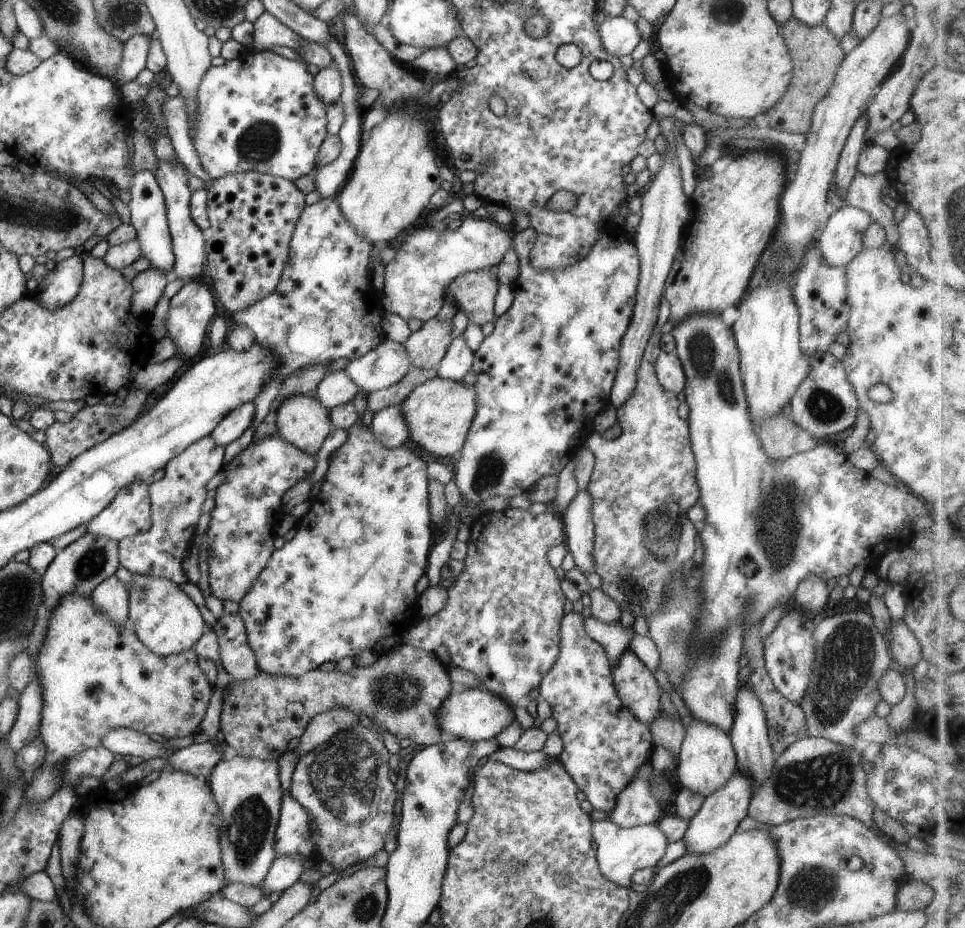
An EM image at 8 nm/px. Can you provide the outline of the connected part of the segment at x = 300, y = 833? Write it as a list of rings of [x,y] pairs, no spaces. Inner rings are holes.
[[[289,790],[281,792],[280,814],[273,842],[275,857],[291,854],[308,857],[315,850],[311,840],[311,818],[307,816],[307,810],[291,798]]]

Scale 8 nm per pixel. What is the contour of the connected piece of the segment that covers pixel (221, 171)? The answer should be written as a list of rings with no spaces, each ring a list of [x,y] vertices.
[[[244,48],[243,52],[239,54],[235,60],[225,61],[221,66],[209,66],[201,78],[201,82],[197,86],[195,92],[195,114],[188,124],[189,142],[199,158],[199,166],[203,168],[203,172],[207,172],[207,176],[211,179],[221,178],[225,174],[232,174],[233,172],[256,171],[263,174],[274,175],[285,180],[294,182],[297,178],[313,172],[315,167],[315,158],[321,142],[326,138],[326,108],[319,102],[319,98],[315,98],[315,92],[312,88],[313,76],[306,70],[306,64],[299,60],[287,60],[281,56],[267,51],[254,52],[248,48]]]

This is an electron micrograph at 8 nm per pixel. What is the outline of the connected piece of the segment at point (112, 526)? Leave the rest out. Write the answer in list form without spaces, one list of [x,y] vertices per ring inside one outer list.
[[[150,480],[133,482],[121,488],[94,518],[87,522],[85,532],[95,538],[113,542],[144,532],[151,526],[147,486]]]

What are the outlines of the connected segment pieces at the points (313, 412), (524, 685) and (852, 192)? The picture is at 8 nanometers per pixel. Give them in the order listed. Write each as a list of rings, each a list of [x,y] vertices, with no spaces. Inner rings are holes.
[[[293,394],[275,412],[276,435],[289,446],[316,456],[325,437],[333,430],[327,410],[313,395]]]
[[[510,507],[499,512],[485,511],[470,525],[466,543],[463,572],[447,589],[447,602],[439,612],[420,618],[418,625],[403,632],[400,644],[428,651],[441,642],[452,666],[476,675],[481,689],[503,698],[503,702],[513,709],[521,697],[538,688],[541,678],[551,670],[558,656],[559,626],[566,599],[559,588],[555,570],[547,562],[546,552],[550,547],[564,544],[563,524],[551,509],[535,515]]]
[[[856,170],[847,192],[845,192],[845,205],[863,210],[874,222],[877,222],[886,235],[886,245],[895,250],[897,245],[897,226],[893,213],[881,198],[881,189],[890,187],[887,172],[881,170],[875,174],[861,174]]]

